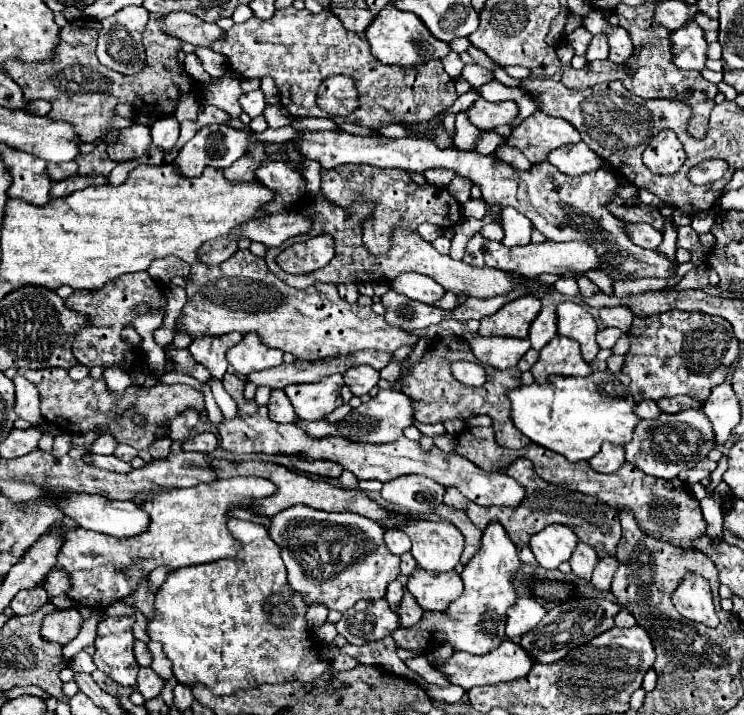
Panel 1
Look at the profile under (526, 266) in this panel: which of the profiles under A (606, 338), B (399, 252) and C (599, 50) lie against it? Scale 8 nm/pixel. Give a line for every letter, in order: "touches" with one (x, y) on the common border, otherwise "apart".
A: apart
B: touches (484, 266)
C: apart

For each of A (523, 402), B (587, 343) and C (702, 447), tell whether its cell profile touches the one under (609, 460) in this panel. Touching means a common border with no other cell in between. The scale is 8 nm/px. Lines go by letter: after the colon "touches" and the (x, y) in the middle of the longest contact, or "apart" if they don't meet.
A: touches (601, 446)
B: apart
C: touches (624, 453)

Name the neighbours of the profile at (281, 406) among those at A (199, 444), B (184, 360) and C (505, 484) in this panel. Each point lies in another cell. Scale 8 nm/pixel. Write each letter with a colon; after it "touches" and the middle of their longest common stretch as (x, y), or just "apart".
A: apart
B: apart
C: touches (275, 420)

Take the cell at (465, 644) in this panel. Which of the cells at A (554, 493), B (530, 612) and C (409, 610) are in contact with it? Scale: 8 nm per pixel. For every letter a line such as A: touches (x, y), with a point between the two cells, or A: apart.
A: touches (504, 530)
B: touches (505, 616)
C: touches (413, 624)

